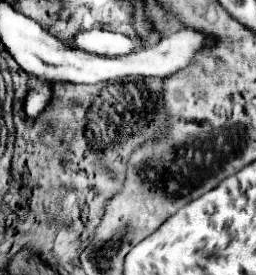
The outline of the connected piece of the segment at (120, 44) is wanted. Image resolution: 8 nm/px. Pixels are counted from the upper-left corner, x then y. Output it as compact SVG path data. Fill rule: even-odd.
M92 29L92 31L80 31L74 35L74 39L68 43L74 49L86 51L86 53L96 53L96 55L126 55L134 49L138 49L138 43L134 43L130 37L122 33L112 33L112 31L102 31L102 29Z

